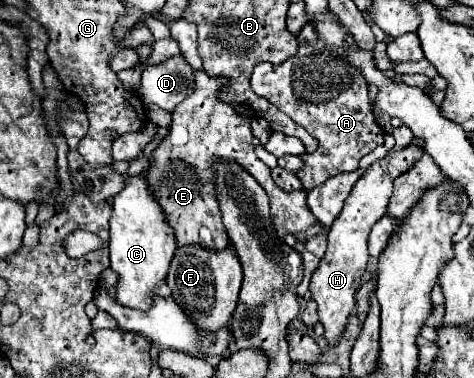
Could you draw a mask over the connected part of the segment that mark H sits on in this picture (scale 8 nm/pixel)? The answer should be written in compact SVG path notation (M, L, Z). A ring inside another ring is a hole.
M413 137L405 149L401 149L401 151L391 149L383 159L369 165L365 169L365 173L353 185L349 197L345 199L343 211L339 213L339 217L333 221L333 225L329 229L327 251L319 263L319 267L313 271L311 285L309 285L309 291L319 307L317 309L319 321L325 327L325 339L329 343L335 343L341 339L341 333L355 307L355 293L359 291L361 277L363 277L363 271L369 261L367 235L369 235L371 227L387 213L387 203L393 193L393 181L399 175L403 175L405 171L409 171L415 165L415 161L421 159L421 155L423 155L423 141L419 137Z

